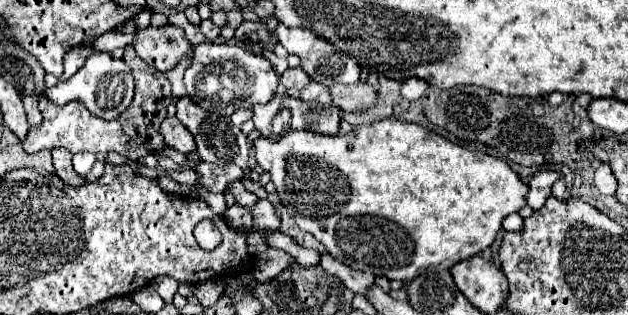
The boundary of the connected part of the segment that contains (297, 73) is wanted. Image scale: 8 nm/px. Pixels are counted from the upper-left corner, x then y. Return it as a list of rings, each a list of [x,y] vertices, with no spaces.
[[[288,68],[288,70],[280,76],[280,84],[282,84],[284,88],[296,86],[298,90],[302,90],[308,82],[310,82],[310,76],[308,76],[302,68]]]

